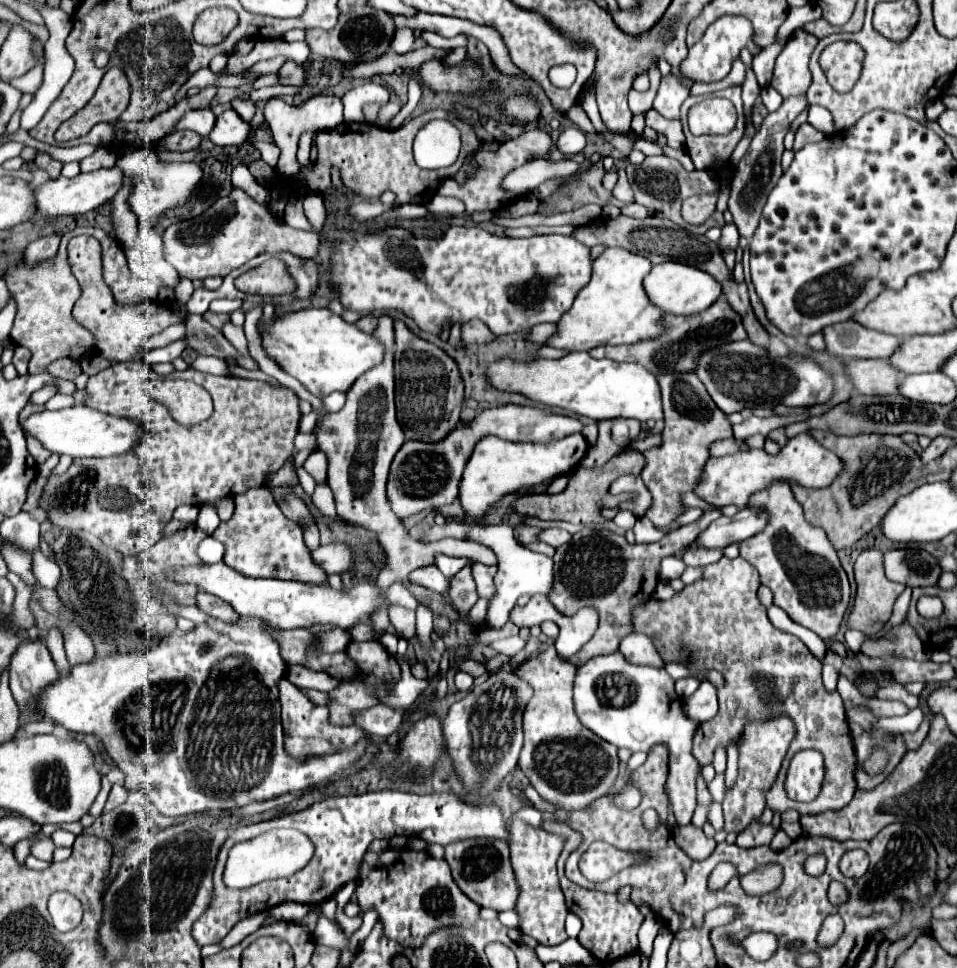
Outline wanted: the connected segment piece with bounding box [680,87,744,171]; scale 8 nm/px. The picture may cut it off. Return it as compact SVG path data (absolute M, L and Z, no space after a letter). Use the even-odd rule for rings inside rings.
M730 87L730 101L734 103L734 107L738 111L738 123L728 135L718 135L718 137L712 137L712 135L696 137L696 135L692 135L688 127L688 111L702 97L688 97L686 103L682 105L680 121L684 125L685 149L688 151L688 155L692 157L696 169L708 171L718 163L728 163L734 147L738 145L740 137L744 135L744 113L742 113L740 93L742 93L740 87Z

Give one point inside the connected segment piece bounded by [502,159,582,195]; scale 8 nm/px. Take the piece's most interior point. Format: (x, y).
(522, 180)

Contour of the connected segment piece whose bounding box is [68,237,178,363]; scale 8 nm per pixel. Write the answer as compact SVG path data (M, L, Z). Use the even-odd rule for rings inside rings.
M74 237L68 243L72 275L78 279L80 289L82 289L82 295L76 301L72 313L76 315L78 323L82 323L86 329L90 329L96 335L98 355L102 355L104 359L108 359L112 363L132 361L132 359L136 359L144 339L164 331L168 325L178 321L174 315L174 309L168 303L158 305L156 301L144 301L134 307L116 305L112 291L108 291L108 285L104 285L104 281L96 281L96 259L94 259L94 263L88 261L88 251L84 251L86 249L84 245L88 245L88 243L82 243L82 247L80 247L80 237Z

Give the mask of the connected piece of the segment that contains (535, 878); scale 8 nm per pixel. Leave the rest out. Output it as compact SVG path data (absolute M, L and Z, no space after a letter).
M514 817L510 821L510 853L512 853L512 867L516 873L516 881L520 883L520 897L516 911L522 917L520 929L538 939L540 945L558 945L568 939L564 931L564 919L568 915L568 907L564 903L564 895L556 875L556 861L560 851L564 849L564 837L556 833L548 833L544 829L536 829L530 823Z

